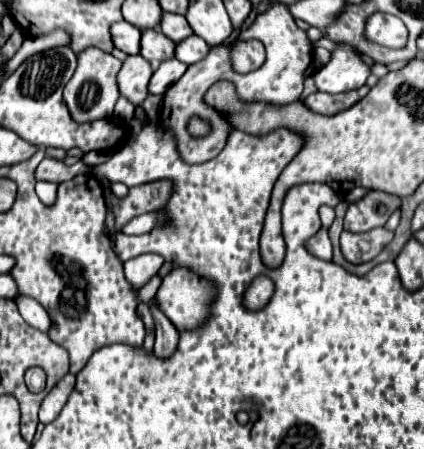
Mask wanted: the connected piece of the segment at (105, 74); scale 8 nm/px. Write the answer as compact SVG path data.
M90 47L78 55L78 67L72 79L64 87L64 103L70 109L70 115L78 123L88 123L96 119L108 119L114 113L114 105L120 97L116 75L122 67L122 61L114 59L110 53Z

